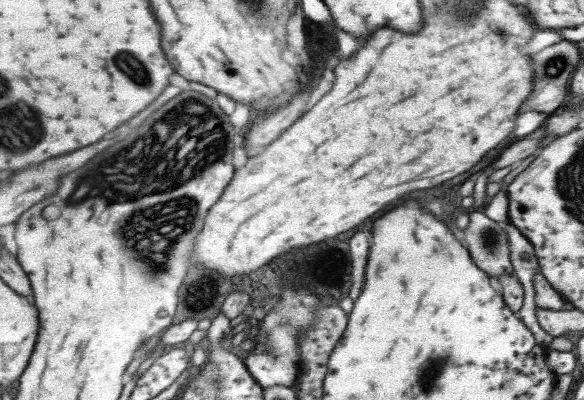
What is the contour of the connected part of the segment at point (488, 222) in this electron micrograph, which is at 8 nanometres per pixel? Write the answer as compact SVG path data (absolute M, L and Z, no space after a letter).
M474 211L470 215L468 227L463 231L465 243L469 246L469 251L472 253L473 259L477 262L477 267L483 269L490 276L497 278L503 274L515 274L515 269L512 263L512 248L506 226L508 222L499 222L487 217L481 211Z

